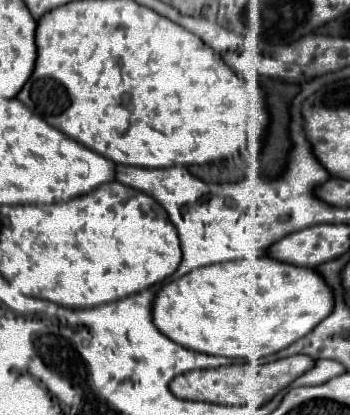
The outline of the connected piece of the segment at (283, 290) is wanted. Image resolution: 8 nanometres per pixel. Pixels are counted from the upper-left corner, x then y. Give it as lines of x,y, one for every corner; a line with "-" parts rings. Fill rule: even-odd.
255,257
199,267
163,285
153,299
153,323
171,341
199,353
249,361
267,357
289,347
297,339
305,337
331,311
333,293
315,269
279,263
271,257

